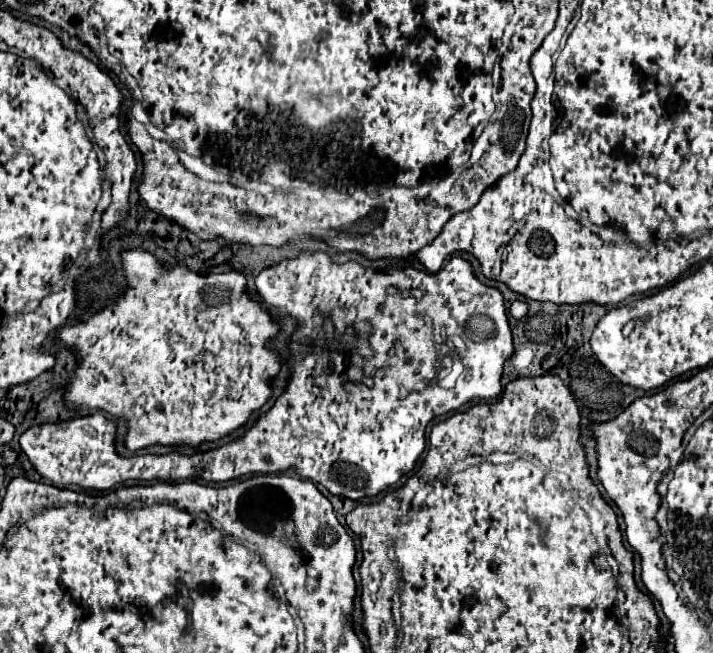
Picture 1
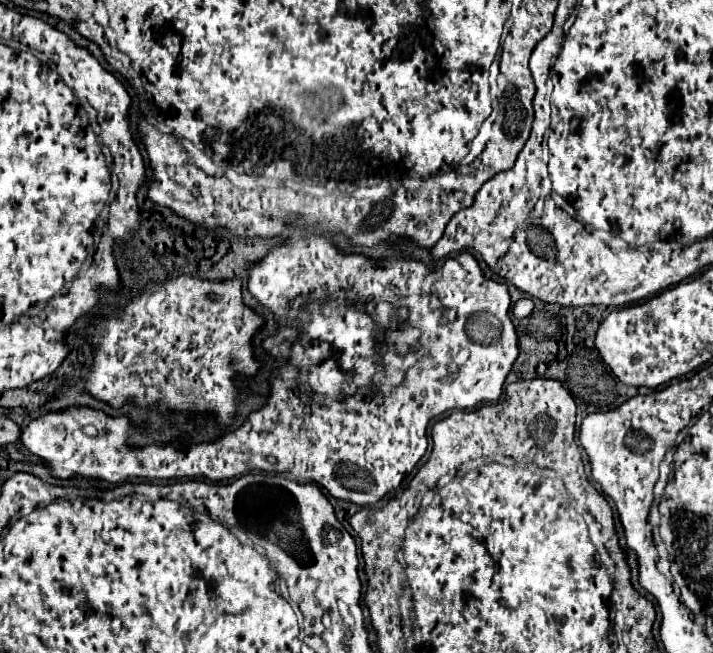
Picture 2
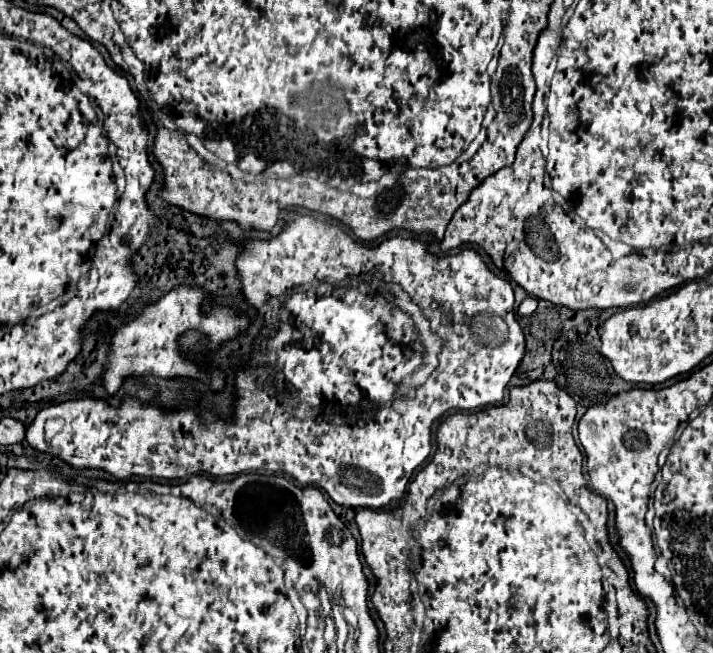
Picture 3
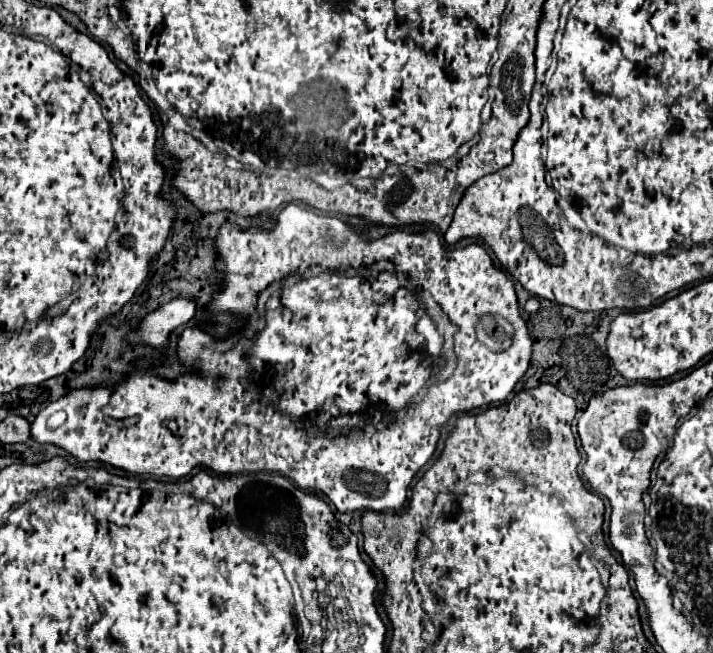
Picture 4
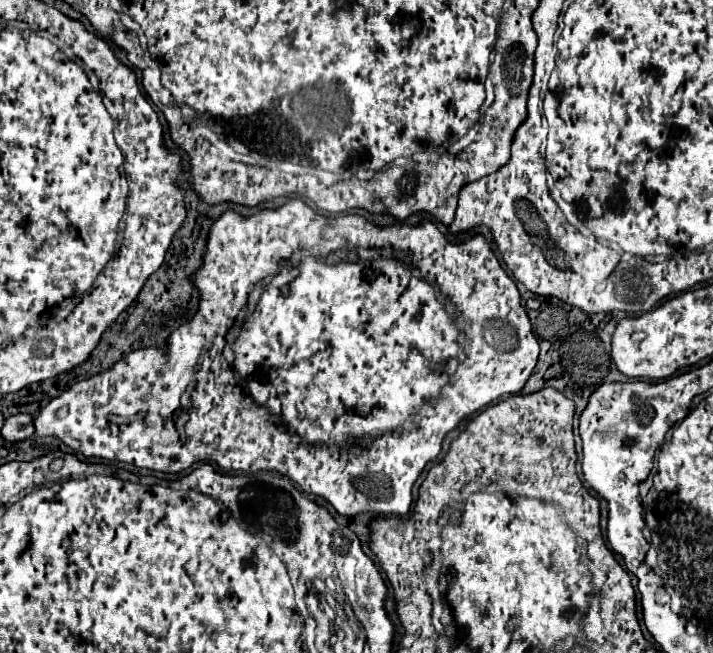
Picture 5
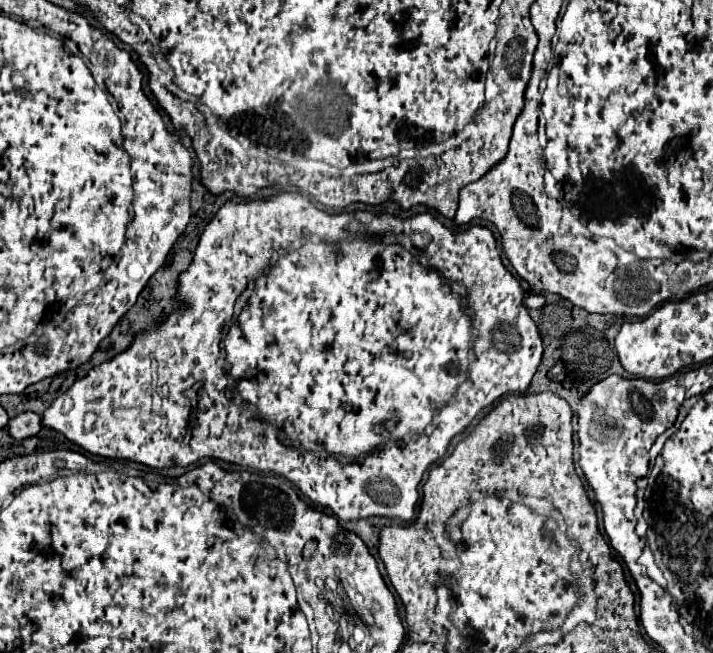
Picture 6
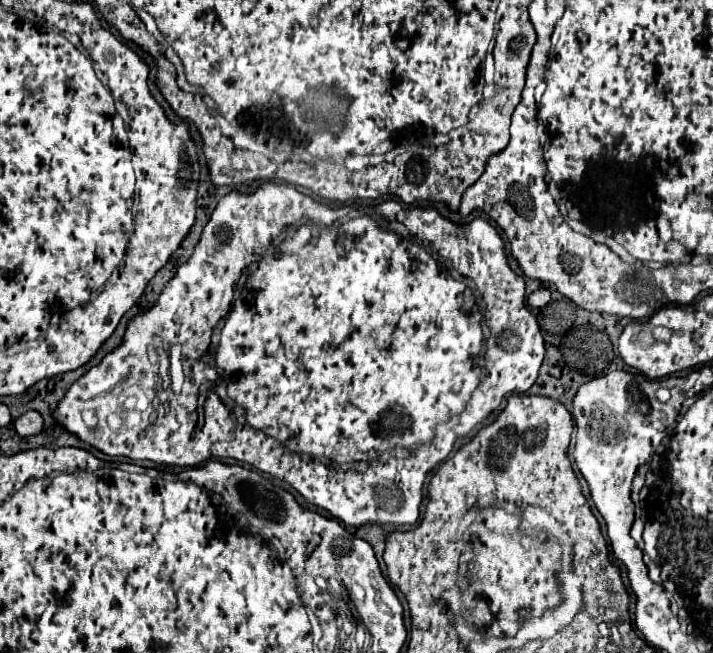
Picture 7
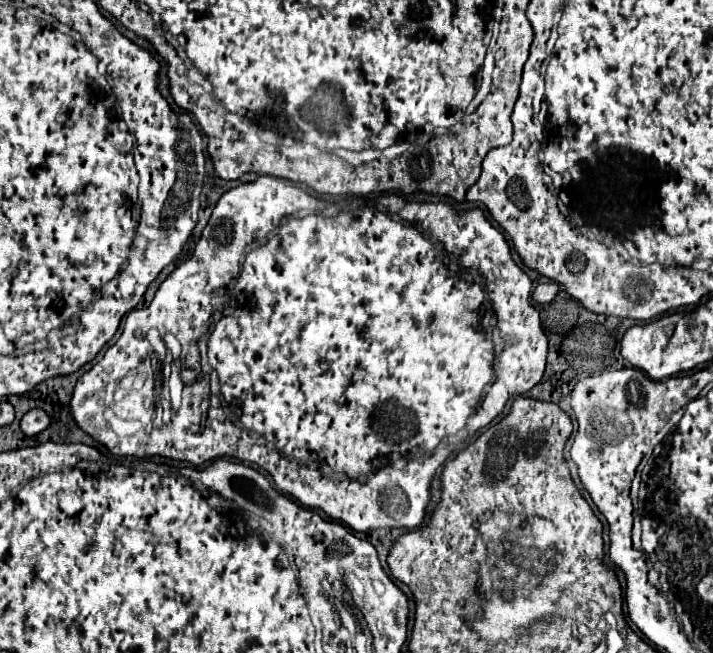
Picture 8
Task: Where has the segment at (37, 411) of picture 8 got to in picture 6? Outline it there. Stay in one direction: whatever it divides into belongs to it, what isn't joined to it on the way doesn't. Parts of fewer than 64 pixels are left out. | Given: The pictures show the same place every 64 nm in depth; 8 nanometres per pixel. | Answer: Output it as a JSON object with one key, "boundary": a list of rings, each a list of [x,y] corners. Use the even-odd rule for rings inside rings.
{"boundary":[[[24,412],[8,422],[8,432],[16,440],[36,436],[40,432],[40,428],[42,428],[42,422],[40,422],[40,416],[36,412]]]}

